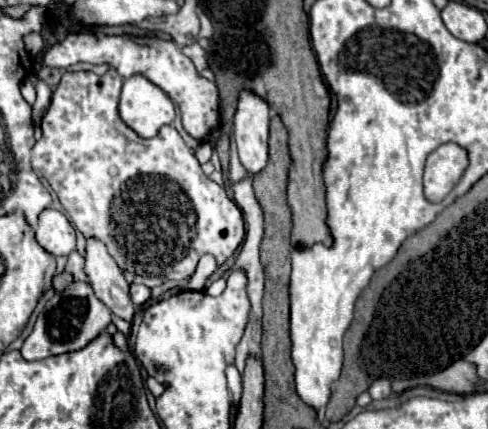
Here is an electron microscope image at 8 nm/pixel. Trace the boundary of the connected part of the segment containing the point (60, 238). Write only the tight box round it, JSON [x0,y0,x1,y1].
[35,208,75,256]

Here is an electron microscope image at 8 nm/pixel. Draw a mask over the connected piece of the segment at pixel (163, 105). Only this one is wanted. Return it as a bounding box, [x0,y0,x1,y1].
[119,76,175,138]

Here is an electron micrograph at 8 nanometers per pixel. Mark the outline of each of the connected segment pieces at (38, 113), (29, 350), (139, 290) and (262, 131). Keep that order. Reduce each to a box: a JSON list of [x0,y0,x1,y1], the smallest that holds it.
[[31,76,51,124],[21,282,111,360],[129,284,151,306],[233,92,269,174]]

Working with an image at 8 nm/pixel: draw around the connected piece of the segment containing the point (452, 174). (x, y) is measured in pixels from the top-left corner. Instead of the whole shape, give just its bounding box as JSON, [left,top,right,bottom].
[423,144,469,202]

